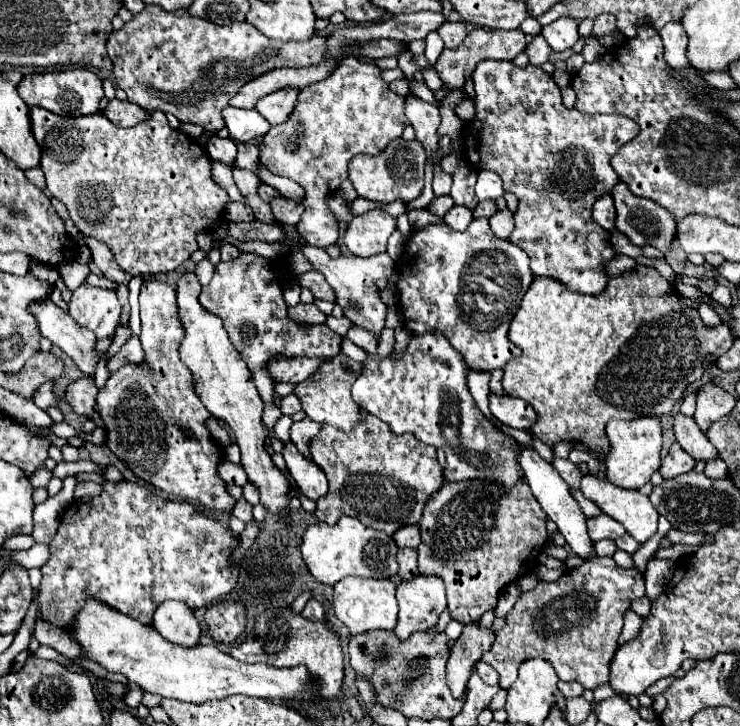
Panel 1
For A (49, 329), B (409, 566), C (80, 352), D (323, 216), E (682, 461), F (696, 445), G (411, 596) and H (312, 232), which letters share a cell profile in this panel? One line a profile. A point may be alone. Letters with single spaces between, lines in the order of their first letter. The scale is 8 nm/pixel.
A C
B
D H
E
F
G

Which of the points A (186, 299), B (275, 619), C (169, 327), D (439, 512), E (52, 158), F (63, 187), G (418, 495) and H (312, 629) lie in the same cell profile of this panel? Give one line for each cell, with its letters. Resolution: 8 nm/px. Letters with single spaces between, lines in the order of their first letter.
A
B H
C
D
E F
G

